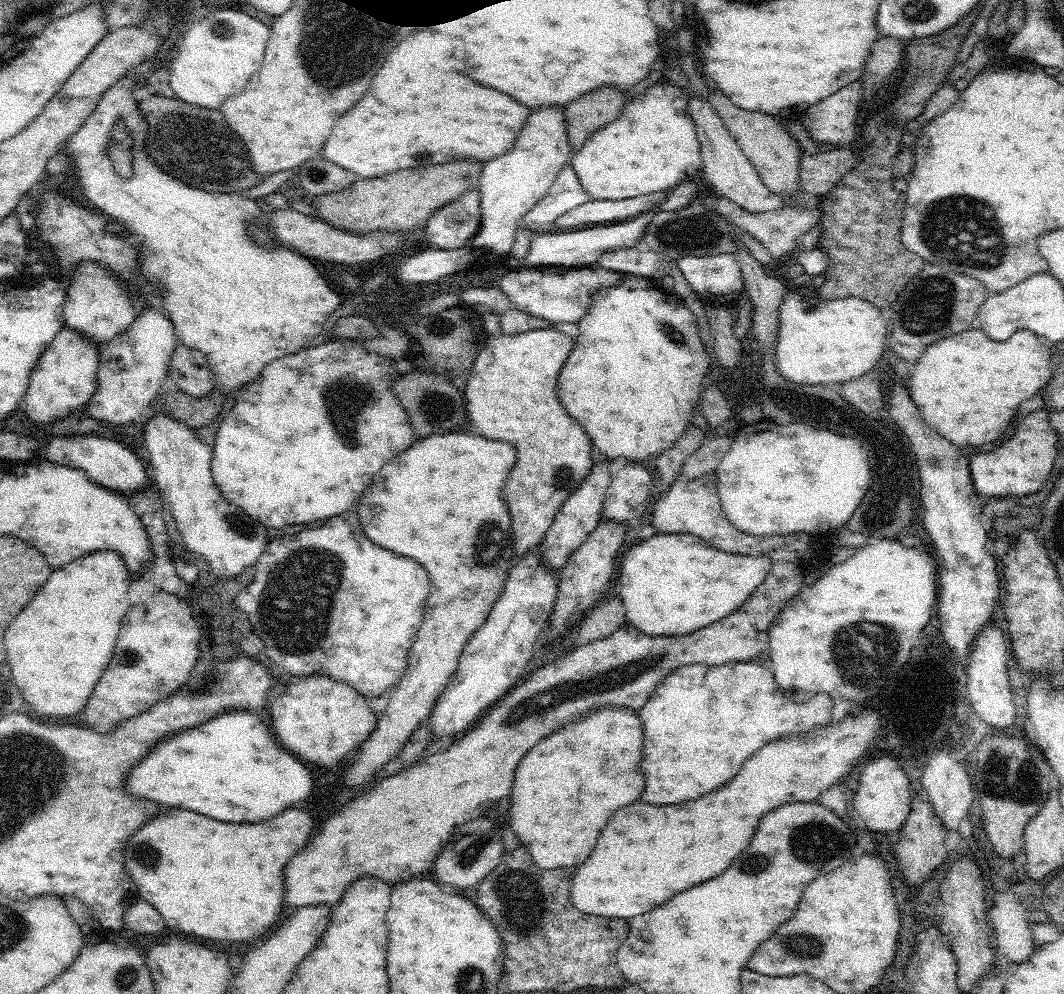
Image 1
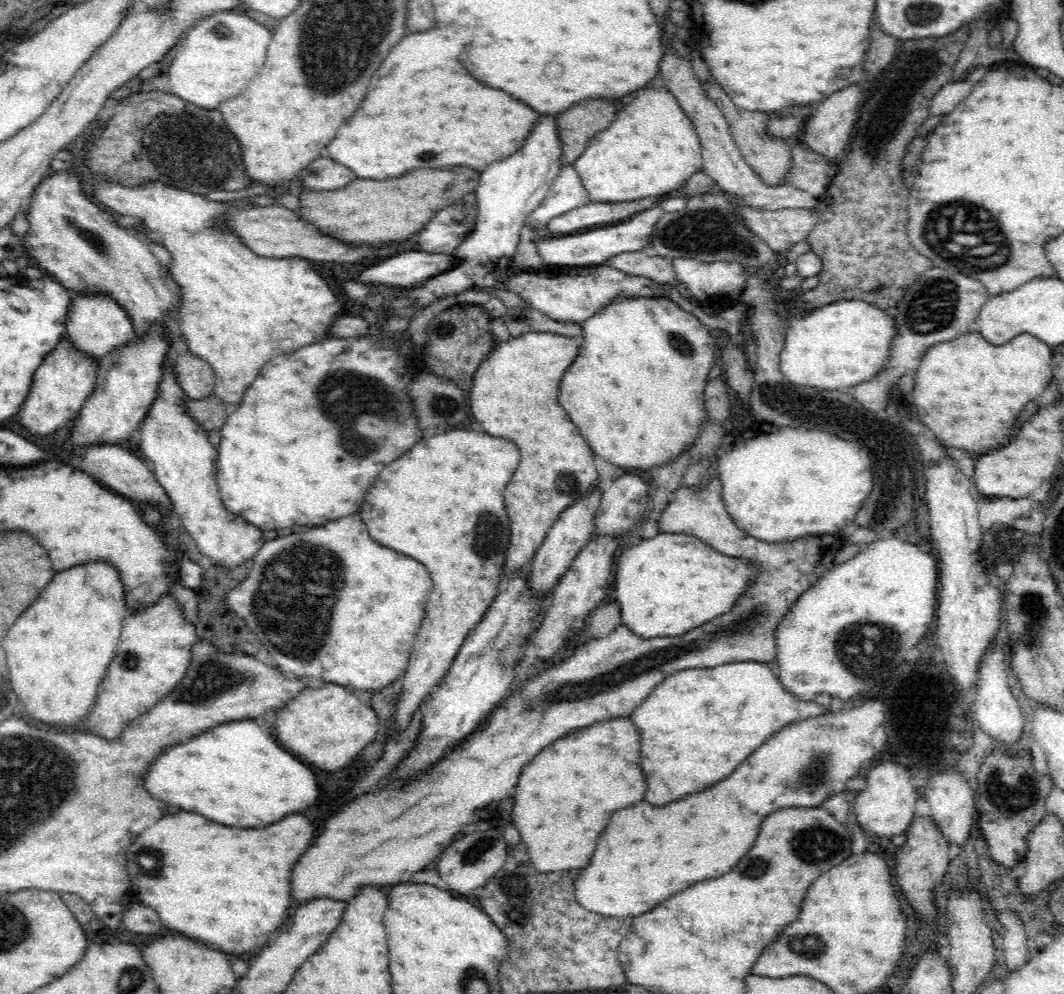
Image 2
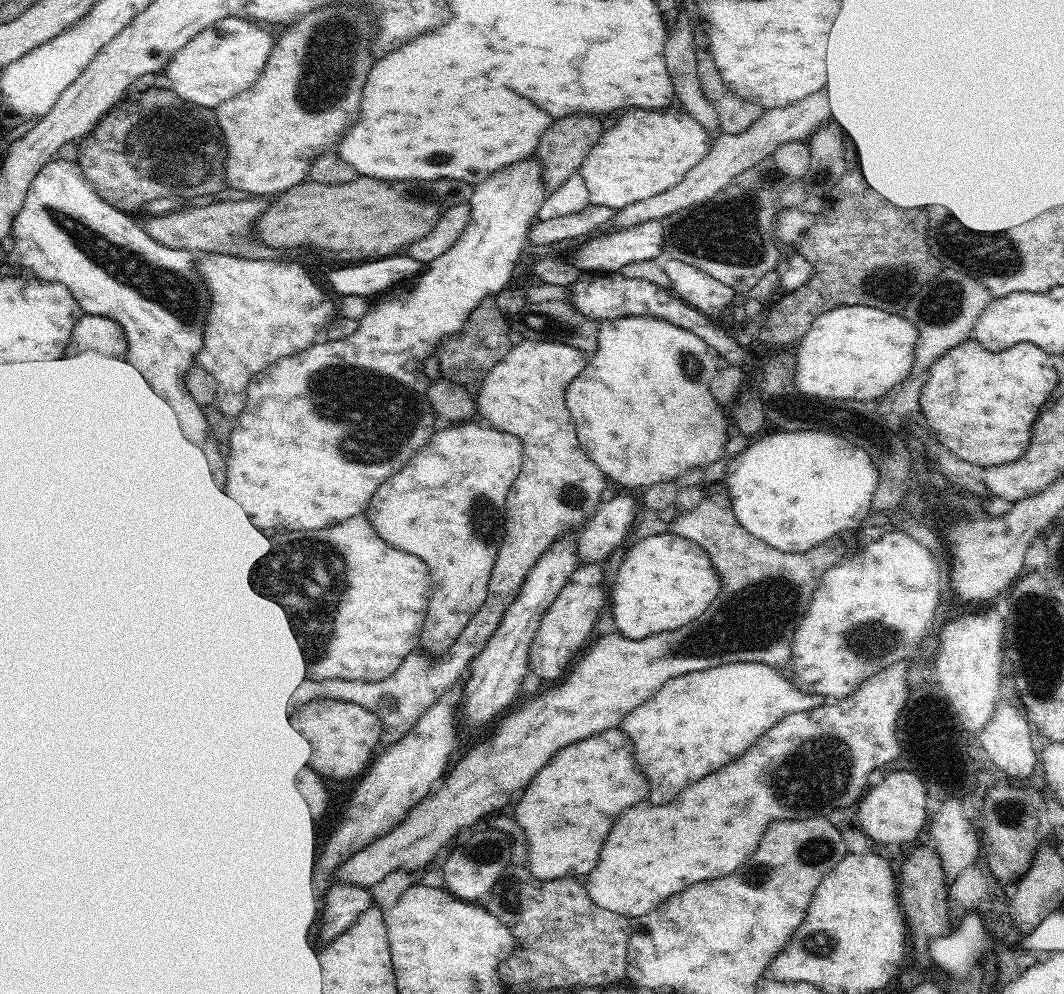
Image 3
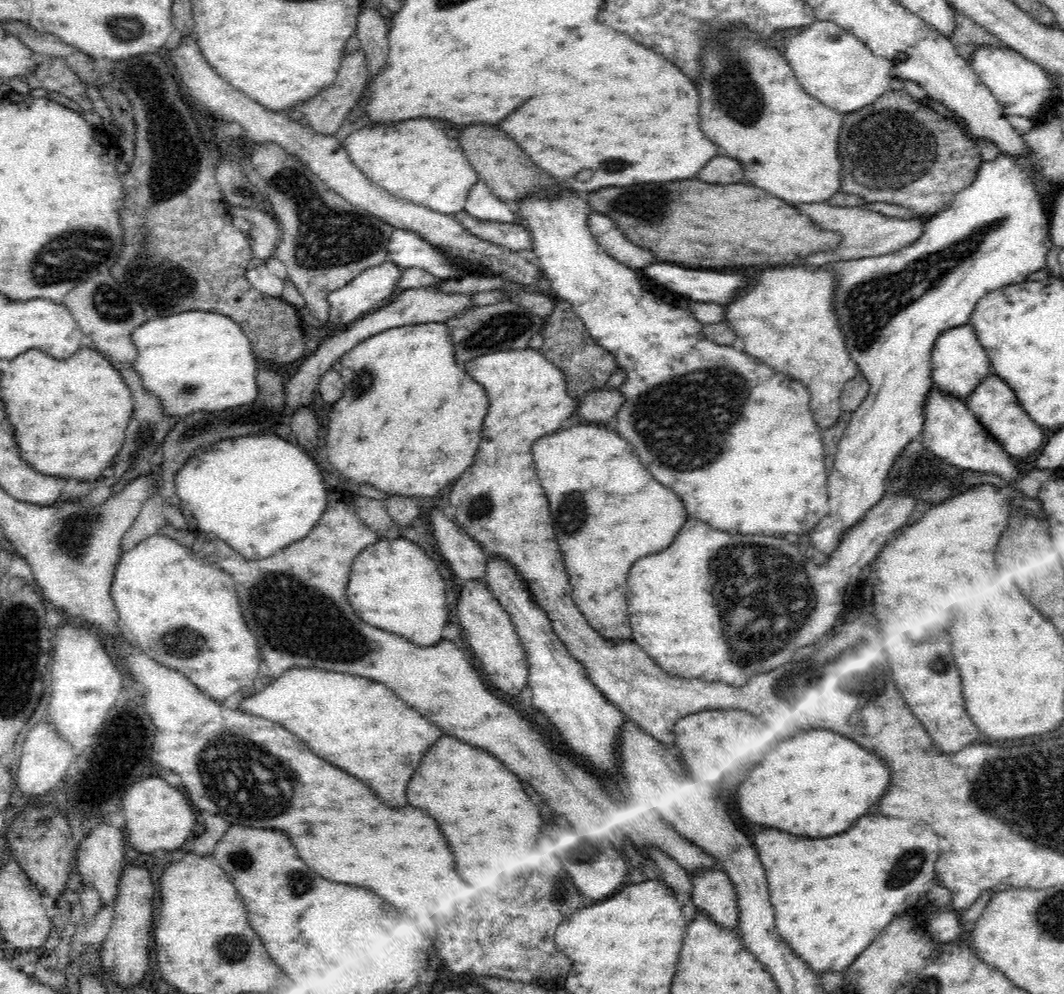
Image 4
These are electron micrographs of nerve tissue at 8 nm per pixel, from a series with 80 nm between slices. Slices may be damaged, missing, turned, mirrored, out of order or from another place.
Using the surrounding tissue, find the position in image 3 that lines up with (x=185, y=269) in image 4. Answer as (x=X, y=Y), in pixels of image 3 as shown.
(x=871, y=265)

